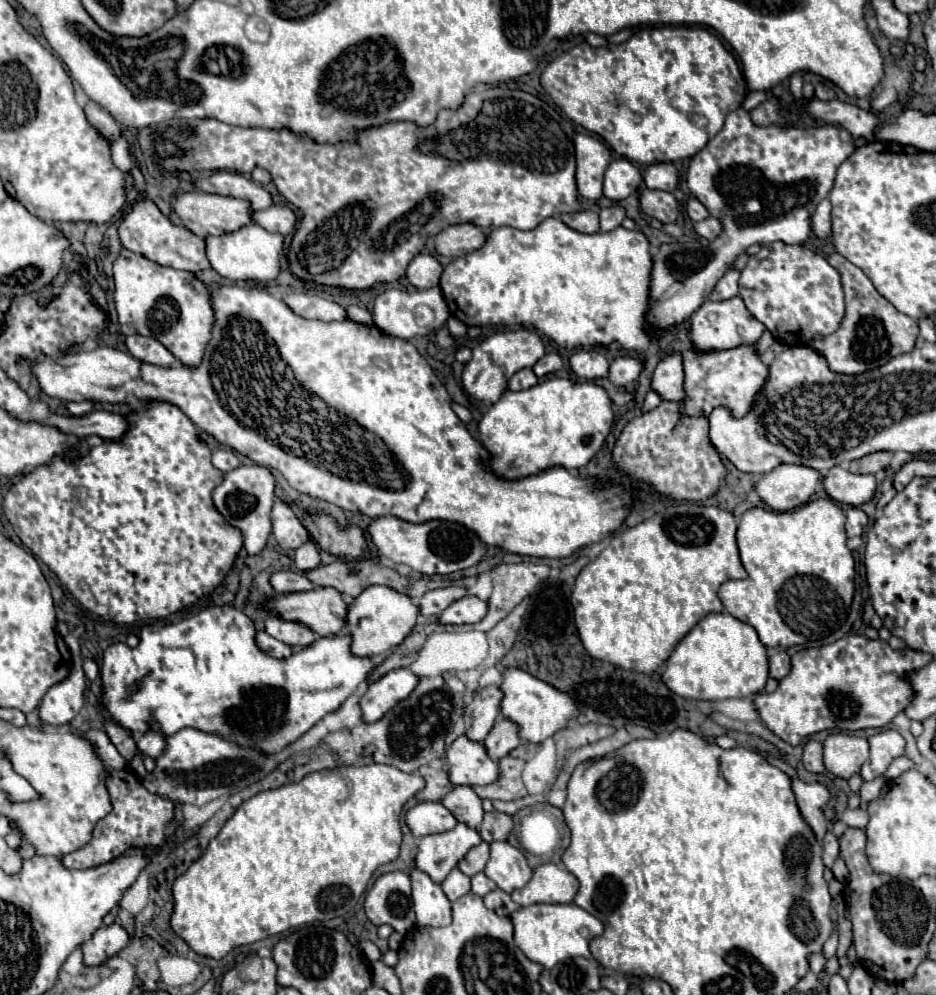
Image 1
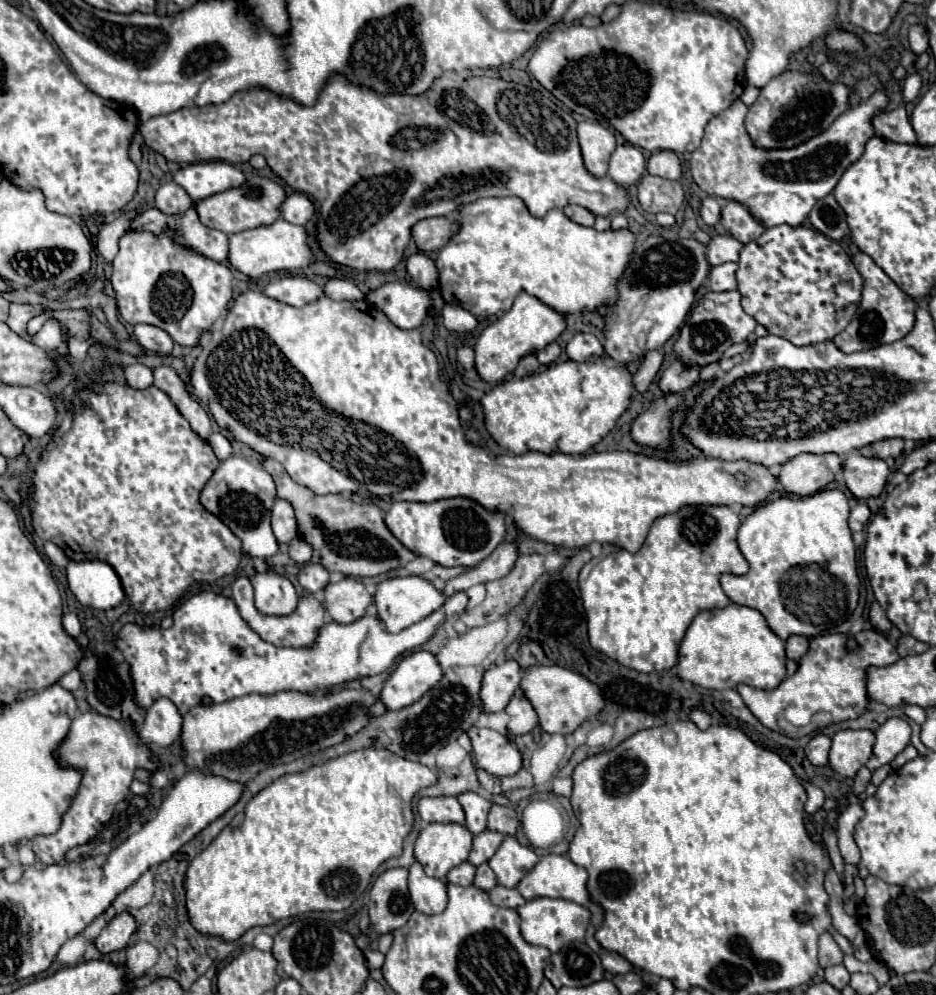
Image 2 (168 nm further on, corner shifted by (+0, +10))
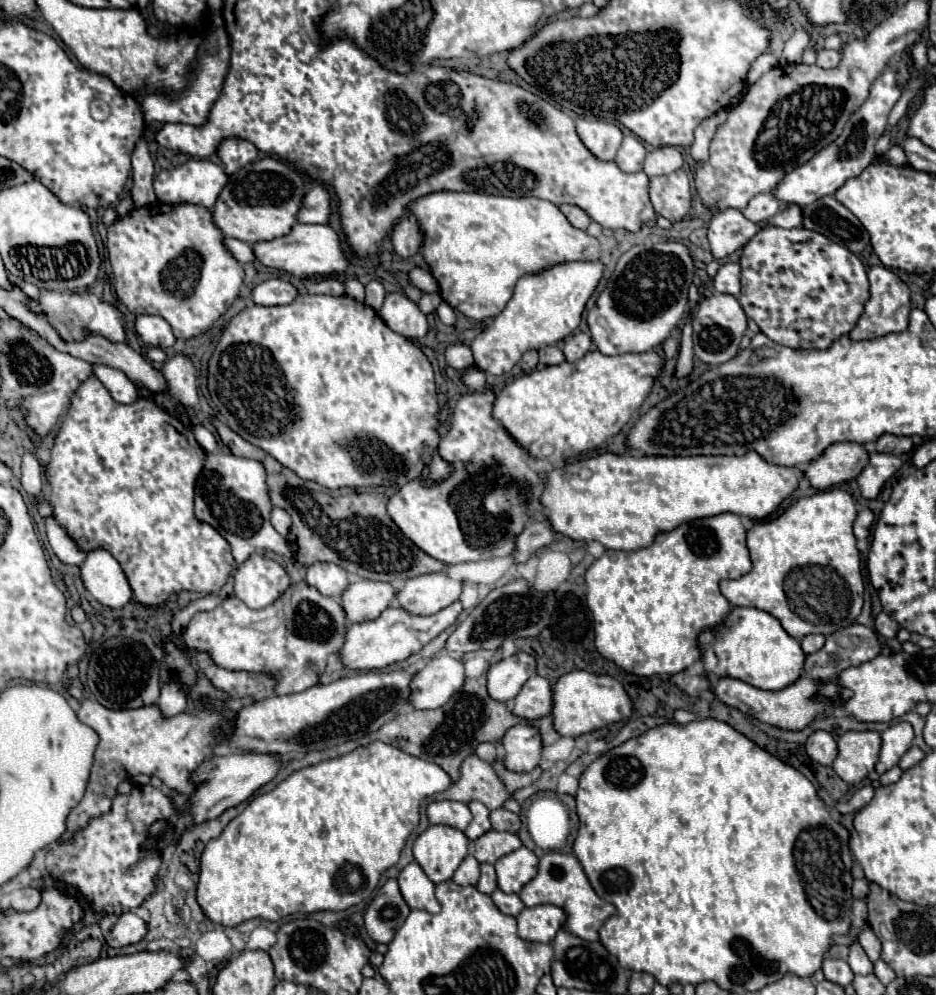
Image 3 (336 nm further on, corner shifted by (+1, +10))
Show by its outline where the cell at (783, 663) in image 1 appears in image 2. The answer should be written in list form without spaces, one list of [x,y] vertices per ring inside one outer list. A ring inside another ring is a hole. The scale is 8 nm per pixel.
[[[792,635],[786,639],[786,659],[800,659],[808,651],[808,639]]]

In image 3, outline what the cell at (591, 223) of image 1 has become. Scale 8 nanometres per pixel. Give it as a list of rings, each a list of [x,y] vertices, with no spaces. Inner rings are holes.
[[[561,205],[559,209],[561,209],[561,213],[569,219],[569,223],[571,223],[575,229],[585,231],[585,229],[589,227],[591,219],[589,219],[589,215],[587,215],[583,209],[579,209],[579,207],[575,207],[575,205]]]

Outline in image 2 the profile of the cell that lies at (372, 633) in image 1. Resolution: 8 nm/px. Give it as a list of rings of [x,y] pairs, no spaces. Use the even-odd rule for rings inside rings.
[[[392,577],[382,583],[378,583],[374,593],[374,605],[376,605],[376,617],[384,623],[388,633],[398,633],[418,621],[422,621],[426,615],[434,613],[446,597],[440,589],[436,589],[430,581],[422,577]]]

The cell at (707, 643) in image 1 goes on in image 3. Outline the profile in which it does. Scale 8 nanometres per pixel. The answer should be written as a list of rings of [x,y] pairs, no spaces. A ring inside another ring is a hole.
[[[733,607],[721,629],[701,633],[699,647],[703,651],[705,673],[733,677],[757,689],[777,691],[803,675],[805,653],[799,639],[791,637],[773,615],[755,607]]]

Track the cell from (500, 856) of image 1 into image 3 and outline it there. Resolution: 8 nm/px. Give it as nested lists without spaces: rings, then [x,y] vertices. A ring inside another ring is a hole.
[[[519,847],[517,851],[501,857],[495,863],[499,889],[505,893],[519,893],[523,885],[527,885],[537,875],[539,859],[527,847]]]

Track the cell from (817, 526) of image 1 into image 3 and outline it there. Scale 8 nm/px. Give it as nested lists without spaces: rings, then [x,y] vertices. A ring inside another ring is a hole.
[[[827,489],[795,501],[773,521],[755,523],[755,527],[747,533],[753,569],[741,579],[721,581],[721,593],[735,607],[755,607],[771,613],[795,639],[803,639],[811,633],[831,635],[833,631],[853,625],[861,613],[865,589],[861,577],[861,559],[855,547],[857,539],[853,535],[855,517],[857,507],[853,497],[843,489]]]

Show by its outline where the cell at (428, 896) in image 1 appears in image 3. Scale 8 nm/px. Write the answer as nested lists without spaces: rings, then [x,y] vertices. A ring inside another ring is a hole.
[[[413,861],[397,877],[401,895],[411,909],[423,909],[429,913],[439,913],[441,907],[435,899],[435,885],[423,873],[423,869]]]

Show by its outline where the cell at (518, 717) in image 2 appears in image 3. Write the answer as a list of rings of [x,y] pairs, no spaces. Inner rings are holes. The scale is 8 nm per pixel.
[[[533,675],[515,697],[513,713],[517,717],[533,721],[551,715],[551,709],[553,709],[553,685],[545,677]]]

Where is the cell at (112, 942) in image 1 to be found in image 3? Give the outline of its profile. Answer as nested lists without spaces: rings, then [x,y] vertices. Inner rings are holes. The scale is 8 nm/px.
[[[123,911],[115,927],[107,935],[107,943],[111,947],[125,947],[141,941],[145,935],[147,935],[147,923],[141,917],[137,917],[133,911]]]

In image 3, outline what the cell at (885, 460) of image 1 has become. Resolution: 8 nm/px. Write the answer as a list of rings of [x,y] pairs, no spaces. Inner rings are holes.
[[[881,435],[877,439],[877,451],[879,453],[891,453],[891,455],[903,455],[913,449],[911,437],[897,437],[897,435]]]

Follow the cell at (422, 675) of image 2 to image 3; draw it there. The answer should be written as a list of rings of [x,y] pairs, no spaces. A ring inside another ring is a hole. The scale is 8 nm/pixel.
[[[451,655],[433,657],[413,679],[413,699],[417,709],[443,707],[453,693],[465,683],[465,667],[461,659]]]

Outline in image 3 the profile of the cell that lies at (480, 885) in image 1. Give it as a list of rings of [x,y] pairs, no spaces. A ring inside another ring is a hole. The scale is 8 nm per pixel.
[[[489,863],[481,865],[481,879],[477,883],[477,889],[481,893],[487,893],[487,895],[491,895],[497,889],[497,875],[495,875],[493,865],[489,865]]]

